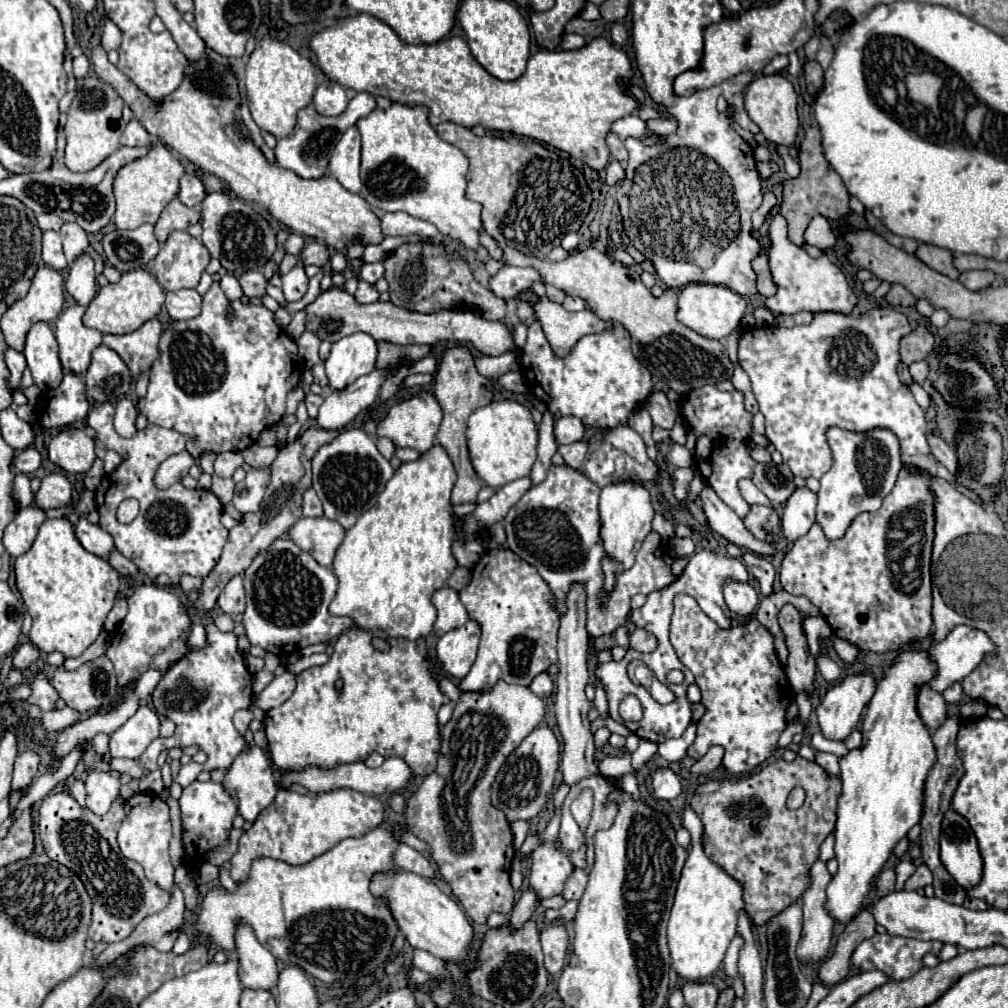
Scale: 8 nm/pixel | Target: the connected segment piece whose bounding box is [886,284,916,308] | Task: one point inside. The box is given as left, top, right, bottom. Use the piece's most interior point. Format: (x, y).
(898, 296)

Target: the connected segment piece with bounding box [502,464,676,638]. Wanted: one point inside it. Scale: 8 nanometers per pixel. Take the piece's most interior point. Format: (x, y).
(555, 527)

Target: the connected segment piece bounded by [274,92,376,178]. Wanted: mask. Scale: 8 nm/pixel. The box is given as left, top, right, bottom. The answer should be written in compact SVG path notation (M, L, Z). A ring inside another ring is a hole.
M360 92L350 100L346 112L336 116L336 118L322 116L312 106L300 110L294 130L286 138L280 138L276 148L274 148L276 162L282 168L288 168L288 170L296 172L300 178L320 178L320 176L324 176L326 170L328 170L328 156L332 154L332 148L336 146L336 142L340 140L344 130L354 126L358 122L358 118L368 116L374 108L376 108L376 98L368 92Z

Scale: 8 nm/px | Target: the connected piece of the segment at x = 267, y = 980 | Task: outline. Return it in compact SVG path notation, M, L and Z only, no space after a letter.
M238 924L236 954L240 960L240 980L250 990L272 990L278 980L276 958L256 940L248 924Z

